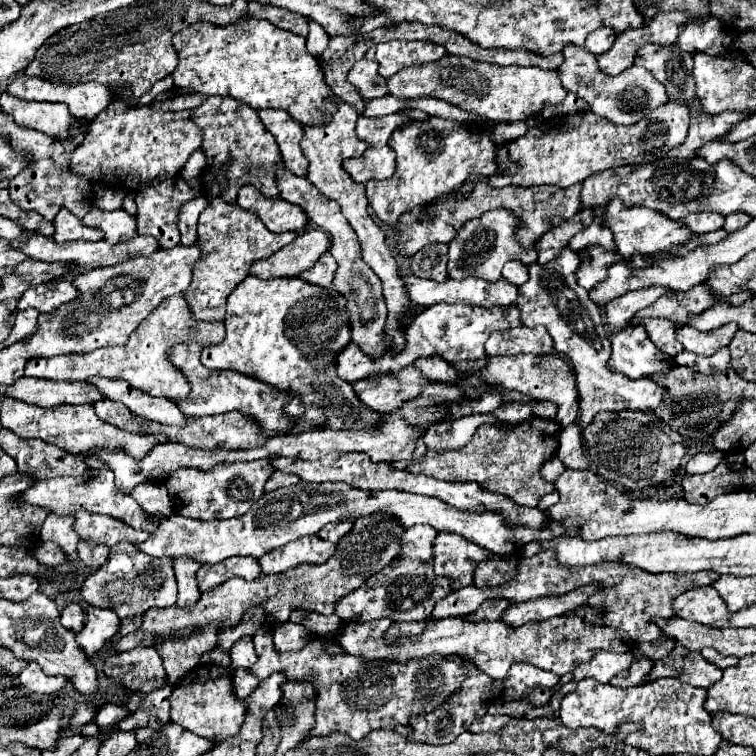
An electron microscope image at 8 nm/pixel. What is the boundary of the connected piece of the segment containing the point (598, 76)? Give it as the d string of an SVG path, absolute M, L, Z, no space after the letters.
M566 46L564 58L566 60L558 70L562 86L568 92L574 92L580 98L584 98L590 104L590 112L594 112L602 118L608 118L614 124L630 126L632 122L646 118L646 114L650 114L650 110L668 102L666 88L646 68L630 66L628 70L620 72L618 76L608 76L598 68L596 56L590 54L582 46Z

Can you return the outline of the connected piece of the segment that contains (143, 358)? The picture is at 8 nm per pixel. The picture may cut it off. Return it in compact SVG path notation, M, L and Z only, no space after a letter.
M174 294L160 302L132 332L128 344L124 346L106 346L88 354L68 354L68 356L56 356L56 358L34 358L26 364L24 374L32 378L44 378L44 380L84 380L92 376L104 376L104 378L118 378L130 382L134 388L150 394L150 396L164 396L170 400L186 398L190 392L190 386L186 378L166 360L166 348L176 342L198 342L200 346L208 346L210 342L222 342L224 338L224 324L222 322L198 322L190 314L190 306L186 306L186 300L182 294Z

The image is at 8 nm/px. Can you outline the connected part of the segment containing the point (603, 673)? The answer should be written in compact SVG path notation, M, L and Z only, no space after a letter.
M598 650L598 654L590 662L584 662L574 670L574 682L584 678L594 678L606 684L614 674L626 670L630 664L632 664L632 652L618 654L618 652Z

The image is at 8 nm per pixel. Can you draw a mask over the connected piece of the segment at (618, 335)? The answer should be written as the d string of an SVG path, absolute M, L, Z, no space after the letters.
M624 326L614 332L612 354L608 360L610 370L622 372L628 378L650 378L654 374L666 374L674 360L668 354L662 354L646 334L644 326Z

